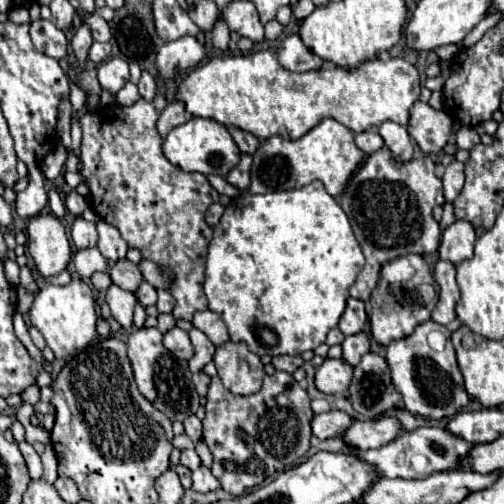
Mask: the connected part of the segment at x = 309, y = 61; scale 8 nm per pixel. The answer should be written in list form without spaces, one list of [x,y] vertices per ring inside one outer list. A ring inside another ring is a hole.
[[[287,36],[277,50],[279,64],[291,72],[309,72],[317,68],[317,58],[305,48],[299,36]]]

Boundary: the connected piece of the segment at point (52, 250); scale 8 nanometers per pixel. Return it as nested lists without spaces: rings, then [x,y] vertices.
[[[37,216],[27,228],[27,250],[35,270],[43,276],[57,276],[71,260],[71,248],[63,224],[55,216]]]

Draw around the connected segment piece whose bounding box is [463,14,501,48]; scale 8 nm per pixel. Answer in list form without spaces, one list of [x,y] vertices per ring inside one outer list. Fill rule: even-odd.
[[[491,14],[491,16],[485,16],[467,36],[465,36],[465,40],[463,40],[463,46],[465,48],[469,48],[469,46],[473,46],[473,44],[477,44],[483,36],[485,36],[485,32],[491,28],[491,26],[495,26],[497,24],[497,20],[501,18],[501,14]]]

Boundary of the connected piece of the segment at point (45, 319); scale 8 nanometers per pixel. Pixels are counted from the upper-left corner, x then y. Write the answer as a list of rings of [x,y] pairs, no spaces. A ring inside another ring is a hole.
[[[79,278],[71,280],[71,284],[67,284],[67,286],[45,284],[39,290],[39,294],[35,296],[33,308],[29,312],[31,326],[35,326],[43,334],[47,346],[53,350],[57,360],[65,360],[71,355],[85,350],[91,340],[97,336],[97,332],[95,332],[97,314],[95,314],[93,302],[95,302],[95,298],[93,298],[91,288]]]

